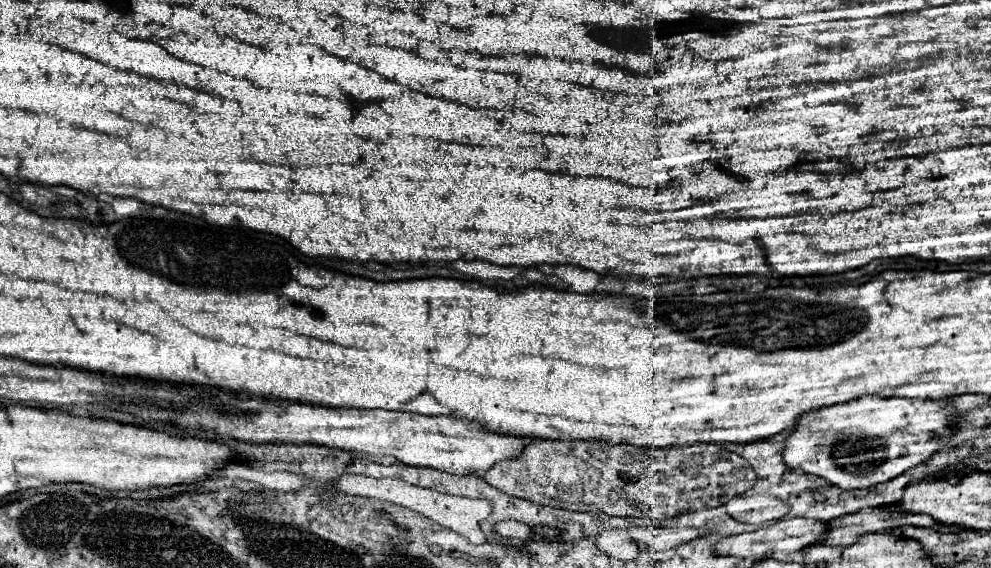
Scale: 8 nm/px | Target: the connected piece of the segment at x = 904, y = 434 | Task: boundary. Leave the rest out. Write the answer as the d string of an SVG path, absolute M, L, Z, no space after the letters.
M864 395L856 401L830 405L818 413L800 417L796 431L784 441L784 461L794 471L812 473L838 485L840 489L868 489L878 483L890 481L904 471L924 463L932 453L940 449L940 439L948 439L960 419L958 411L952 411L948 401L924 401L924 399L900 399L900 397L876 397Z

